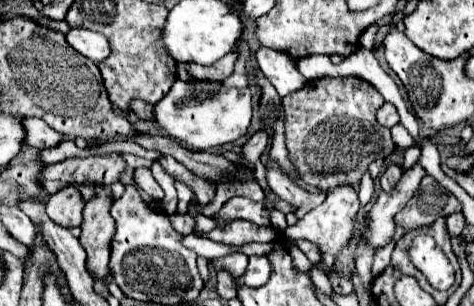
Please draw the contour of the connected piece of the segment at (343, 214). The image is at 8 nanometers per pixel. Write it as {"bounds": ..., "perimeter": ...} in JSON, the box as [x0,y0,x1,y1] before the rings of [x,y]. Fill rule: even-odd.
{"bounds":[284,186,360,270],"perimeter":[[[336,186],[336,190],[330,190],[326,200],[318,208],[314,208],[306,216],[302,216],[294,226],[288,226],[284,236],[286,238],[306,238],[306,240],[314,242],[322,252],[322,262],[318,266],[322,270],[330,268],[330,266],[334,266],[338,250],[342,250],[352,238],[358,208],[360,208],[360,202],[358,202],[356,190],[352,186]]]}

